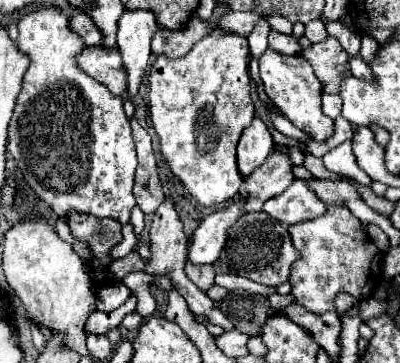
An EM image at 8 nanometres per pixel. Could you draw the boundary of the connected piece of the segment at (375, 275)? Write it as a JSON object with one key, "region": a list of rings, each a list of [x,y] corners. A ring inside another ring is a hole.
{"region":[[[330,205],[322,217],[290,225],[288,233],[292,245],[300,253],[288,279],[292,285],[290,295],[296,303],[302,303],[304,309],[322,315],[334,309],[334,297],[338,293],[348,293],[364,301],[382,283],[382,253],[362,231],[360,219],[356,219],[346,207]]]}

